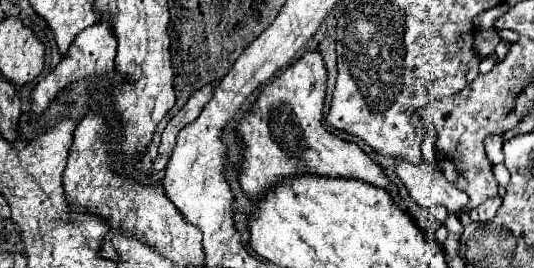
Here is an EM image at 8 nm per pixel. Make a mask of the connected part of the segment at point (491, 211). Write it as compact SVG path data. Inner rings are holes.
M500 196L486 200L484 204L480 204L478 208L474 208L470 212L470 220L488 220L488 218L496 216L496 210L500 208L500 204L502 204L502 198Z

